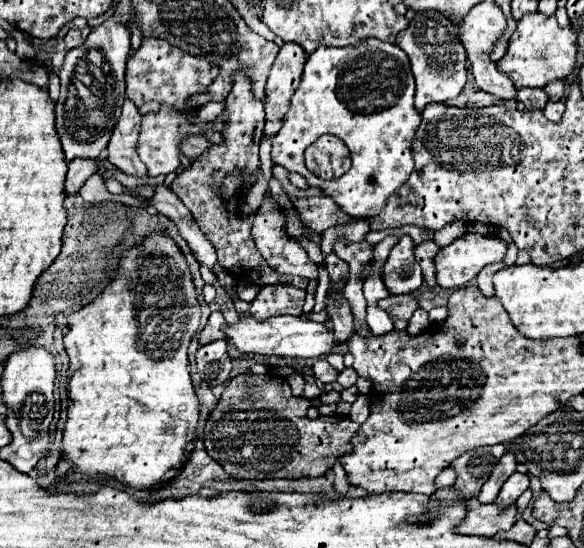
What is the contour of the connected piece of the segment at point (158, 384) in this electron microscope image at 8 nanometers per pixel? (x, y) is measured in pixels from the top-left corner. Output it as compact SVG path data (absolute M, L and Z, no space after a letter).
M152 232L144 236L140 242L136 242L130 250L126 250L120 260L118 260L118 270L116 278L94 298L94 302L86 304L78 312L72 312L68 316L68 332L64 336L64 348L70 358L70 368L68 368L68 420L64 426L64 440L62 440L62 456L68 458L74 466L76 472L96 476L96 474L108 474L114 476L116 480L132 486L132 488L150 488L150 486L160 486L170 482L176 472L182 468L184 458L186 458L186 446L196 438L196 422L198 422L198 398L194 394L194 386L190 380L190 370L188 370L188 346L192 336L196 334L200 326L200 314L202 306L198 302L198 292L194 288L194 280L188 268L188 262L178 248L178 244L168 236L166 232Z

